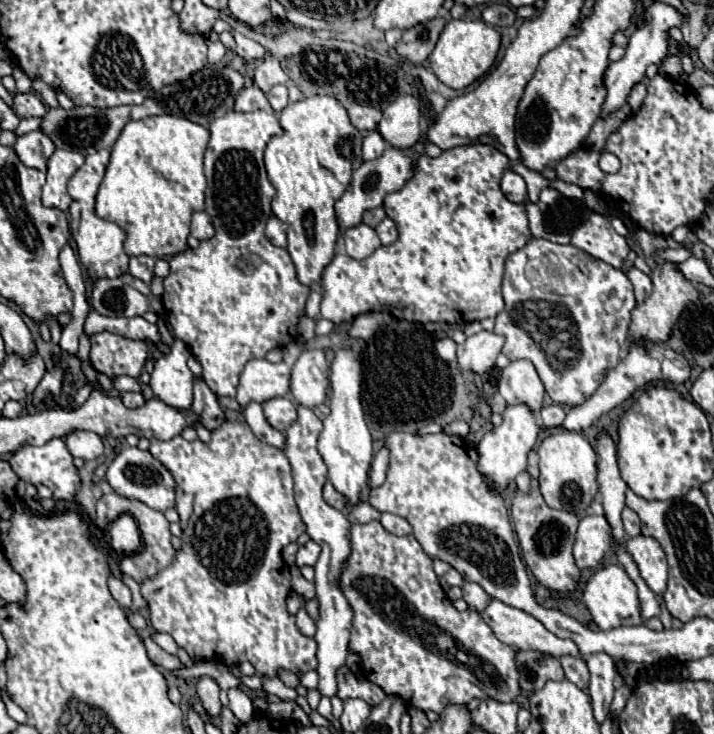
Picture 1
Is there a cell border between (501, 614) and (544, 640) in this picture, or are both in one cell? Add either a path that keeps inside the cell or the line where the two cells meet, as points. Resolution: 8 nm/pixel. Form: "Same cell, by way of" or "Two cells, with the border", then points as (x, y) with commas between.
Same cell, by way of (501, 616)

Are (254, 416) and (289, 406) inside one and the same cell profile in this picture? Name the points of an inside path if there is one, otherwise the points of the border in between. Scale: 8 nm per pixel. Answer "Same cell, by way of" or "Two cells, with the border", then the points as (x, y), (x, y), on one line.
Two cells, with the border (262, 404), (263, 413), (265, 414), (265, 419), (267, 419), (269, 425), (277, 429), (277, 431), (284, 432)

